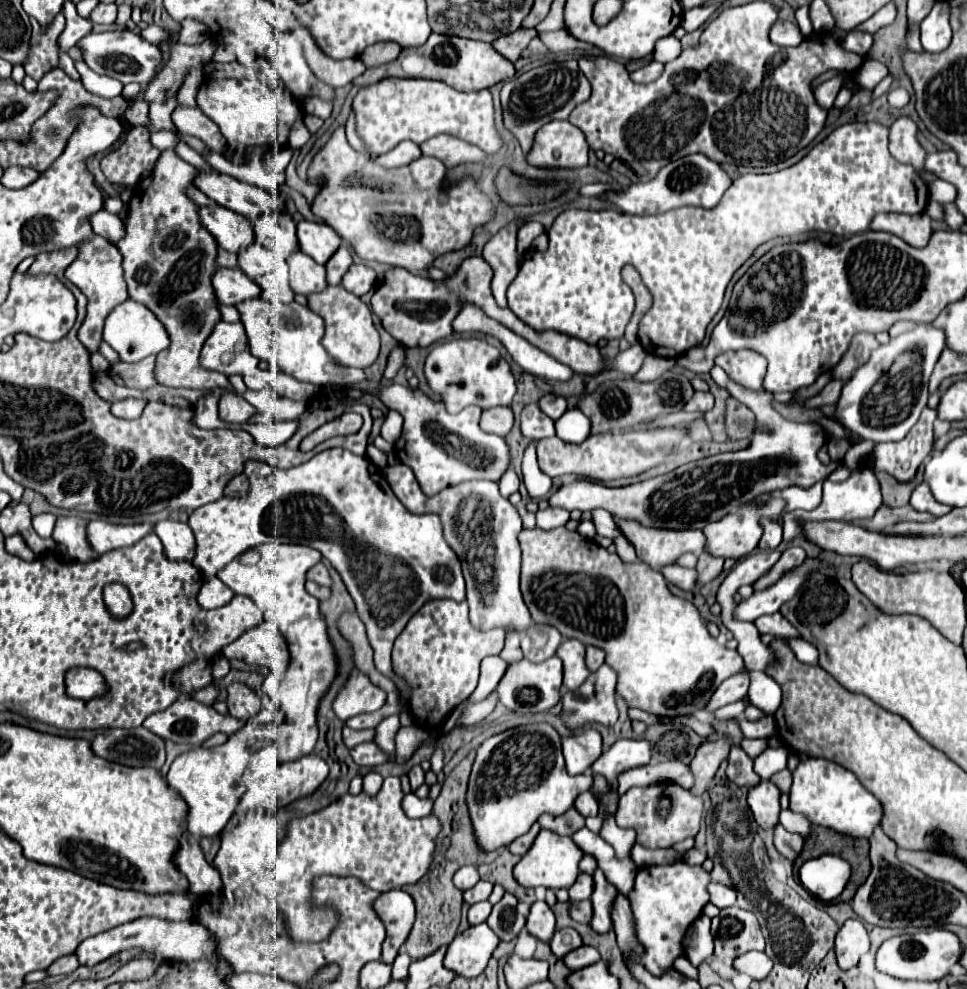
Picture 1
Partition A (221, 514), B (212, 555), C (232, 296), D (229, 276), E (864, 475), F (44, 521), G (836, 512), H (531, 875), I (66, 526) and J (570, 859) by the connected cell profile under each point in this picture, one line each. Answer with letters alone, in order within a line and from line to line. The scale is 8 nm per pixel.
A B
C D
E G
F
H J
I

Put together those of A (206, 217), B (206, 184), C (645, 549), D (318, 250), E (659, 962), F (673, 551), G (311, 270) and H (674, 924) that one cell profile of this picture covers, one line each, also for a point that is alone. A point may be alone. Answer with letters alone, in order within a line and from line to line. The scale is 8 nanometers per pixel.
A
B
C F
D
E H
G

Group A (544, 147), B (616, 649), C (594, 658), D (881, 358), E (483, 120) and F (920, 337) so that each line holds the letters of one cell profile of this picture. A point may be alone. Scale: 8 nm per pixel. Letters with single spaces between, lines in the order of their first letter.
A
B
C
D F
E

